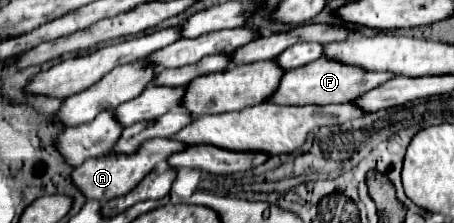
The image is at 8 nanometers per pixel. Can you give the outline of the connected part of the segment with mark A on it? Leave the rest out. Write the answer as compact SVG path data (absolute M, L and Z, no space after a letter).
M160 137L150 139L150 141L142 143L142 147L136 153L130 153L130 155L102 155L102 157L92 157L92 159L84 161L80 167L74 169L72 179L88 199L98 199L98 201L104 203L104 201L110 201L114 197L126 195L158 163L166 161L172 153L178 153L178 151L184 151L184 149L186 149L186 145L182 145L182 141L176 141L176 139L160 139Z

